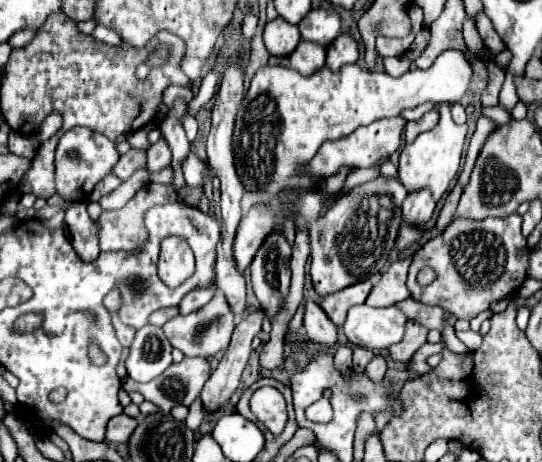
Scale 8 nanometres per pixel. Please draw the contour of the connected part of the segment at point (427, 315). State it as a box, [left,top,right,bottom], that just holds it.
[395,298,443,332]

